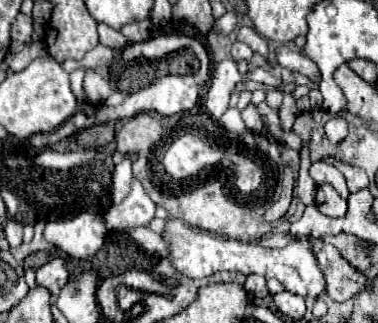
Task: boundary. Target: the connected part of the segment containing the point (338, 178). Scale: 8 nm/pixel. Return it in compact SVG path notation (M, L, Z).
M315 162L311 168L319 168L319 170L317 170L319 180L321 180L321 182L331 184L331 186L341 194L341 198L343 198L343 200L347 200L349 190L347 190L345 178L343 178L343 174L341 174L335 166L331 166L331 164L327 164L327 162Z

